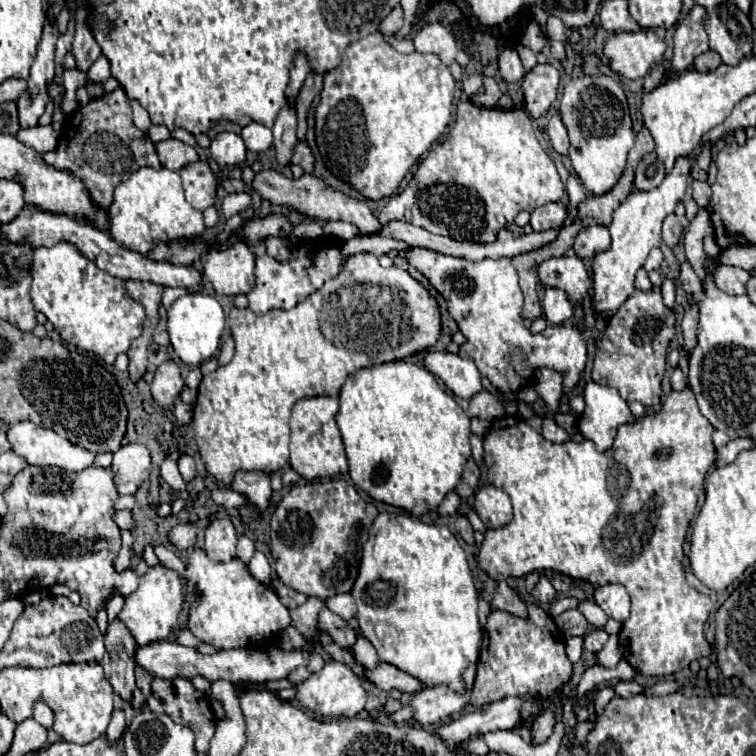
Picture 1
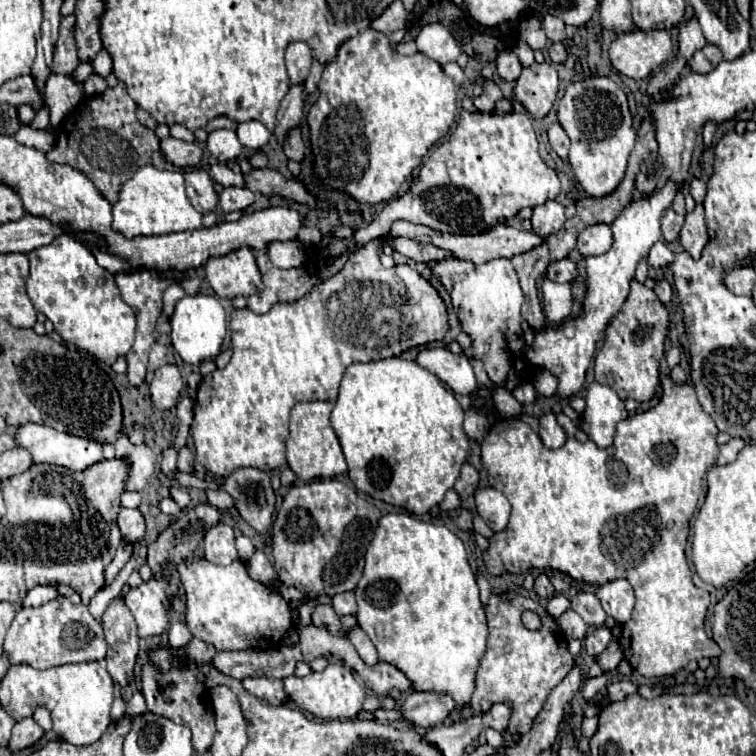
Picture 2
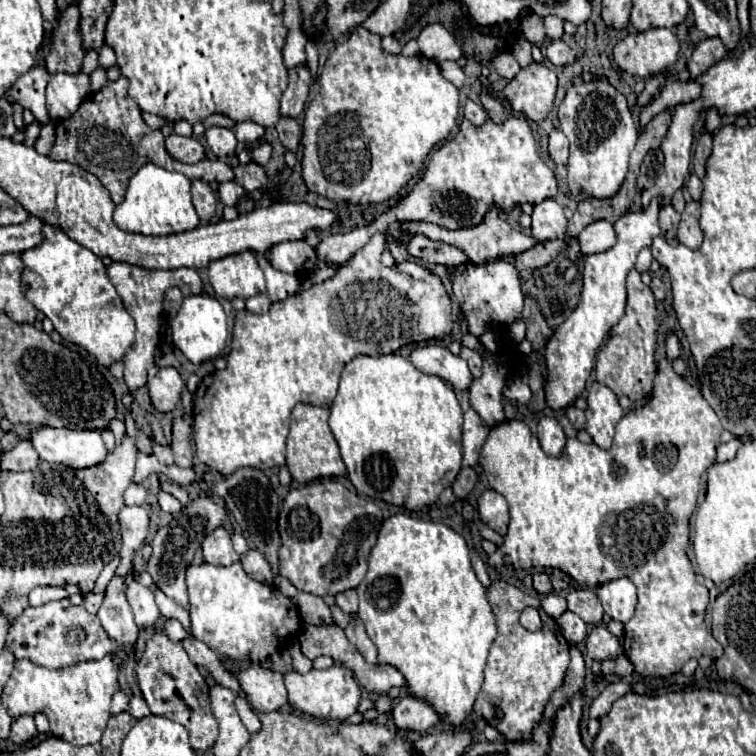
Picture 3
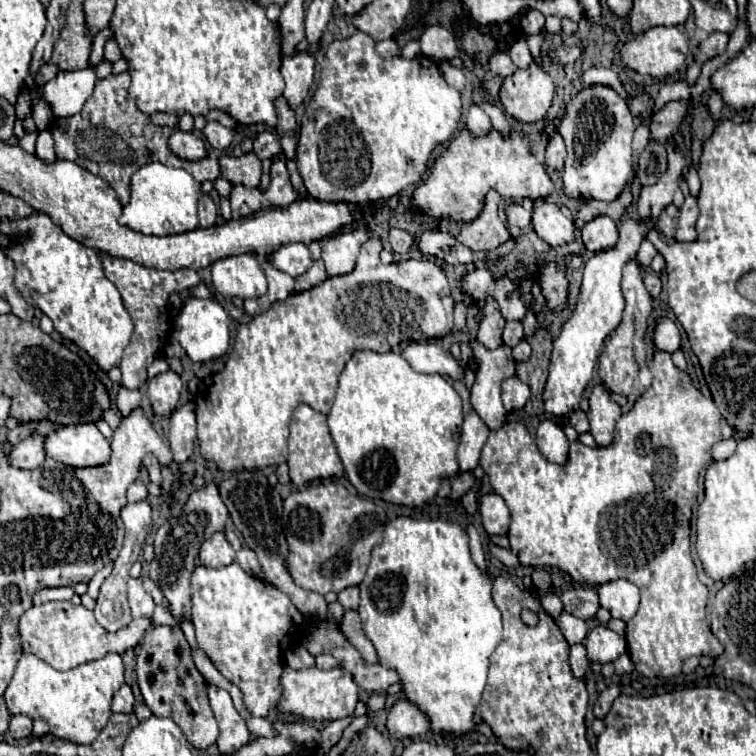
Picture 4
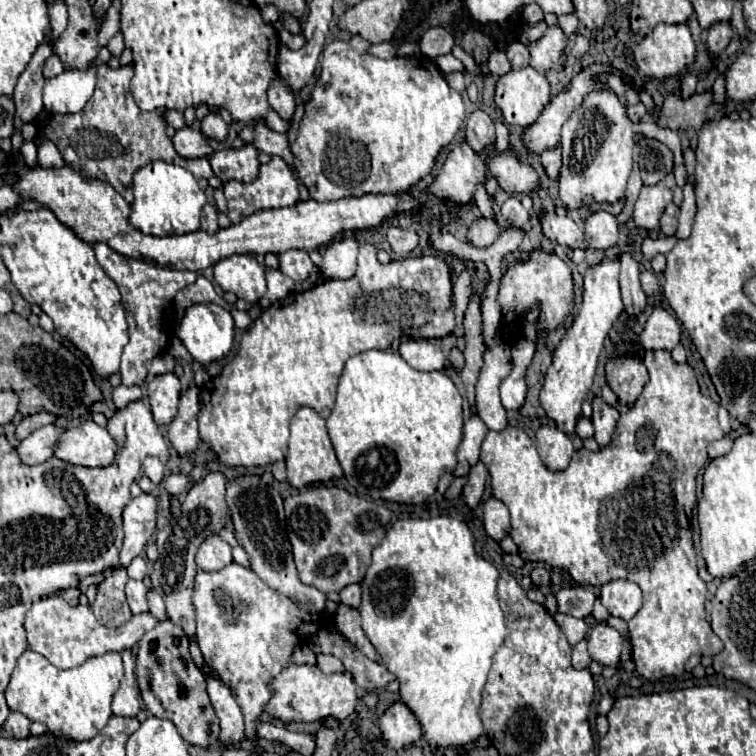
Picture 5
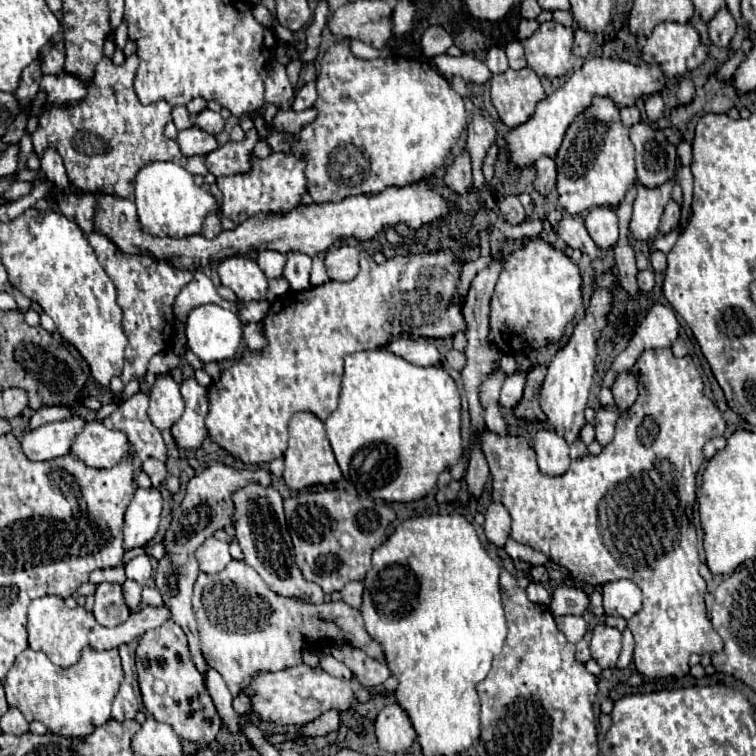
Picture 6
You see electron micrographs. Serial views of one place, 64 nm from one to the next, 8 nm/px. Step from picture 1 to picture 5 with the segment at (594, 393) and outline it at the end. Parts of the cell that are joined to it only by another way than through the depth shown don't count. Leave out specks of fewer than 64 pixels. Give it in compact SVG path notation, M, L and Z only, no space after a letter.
M600 396L594 398L592 408L594 408L592 424L594 424L594 428L596 428L594 440L596 440L600 446L606 446L606 444L610 444L610 440L612 440L612 434L614 434L614 428L616 428L616 422L618 422L620 414L618 414L616 408L608 406Z

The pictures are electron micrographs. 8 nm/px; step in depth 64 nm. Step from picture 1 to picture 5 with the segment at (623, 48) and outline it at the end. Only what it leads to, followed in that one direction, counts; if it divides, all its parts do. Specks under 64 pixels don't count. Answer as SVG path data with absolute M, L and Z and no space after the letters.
M658 24L634 50L638 72L650 78L676 76L696 60L696 44L686 24Z

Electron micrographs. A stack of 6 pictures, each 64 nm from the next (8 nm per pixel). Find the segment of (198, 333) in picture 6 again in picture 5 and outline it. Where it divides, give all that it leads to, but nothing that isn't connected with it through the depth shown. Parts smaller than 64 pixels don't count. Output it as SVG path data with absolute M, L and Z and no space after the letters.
M194 304L186 310L186 316L182 318L178 336L184 342L184 346L188 348L188 352L194 356L196 362L200 364L210 364L216 360L224 360L234 344L234 318L228 310L224 310L218 304Z

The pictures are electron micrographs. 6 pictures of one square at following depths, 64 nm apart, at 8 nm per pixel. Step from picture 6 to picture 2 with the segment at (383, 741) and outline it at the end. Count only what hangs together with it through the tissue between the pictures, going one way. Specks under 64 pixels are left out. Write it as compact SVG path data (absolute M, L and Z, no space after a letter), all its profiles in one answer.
M412 692L398 708L400 720L406 720L418 728L432 728L440 724L454 710L454 700L442 694Z

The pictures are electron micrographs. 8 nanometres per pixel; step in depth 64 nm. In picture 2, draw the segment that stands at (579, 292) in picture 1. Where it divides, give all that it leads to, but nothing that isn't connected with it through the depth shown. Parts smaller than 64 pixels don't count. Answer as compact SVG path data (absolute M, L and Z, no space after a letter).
M562 258L558 262L552 262L546 268L546 278L554 282L574 282L576 278L576 264L570 258Z

